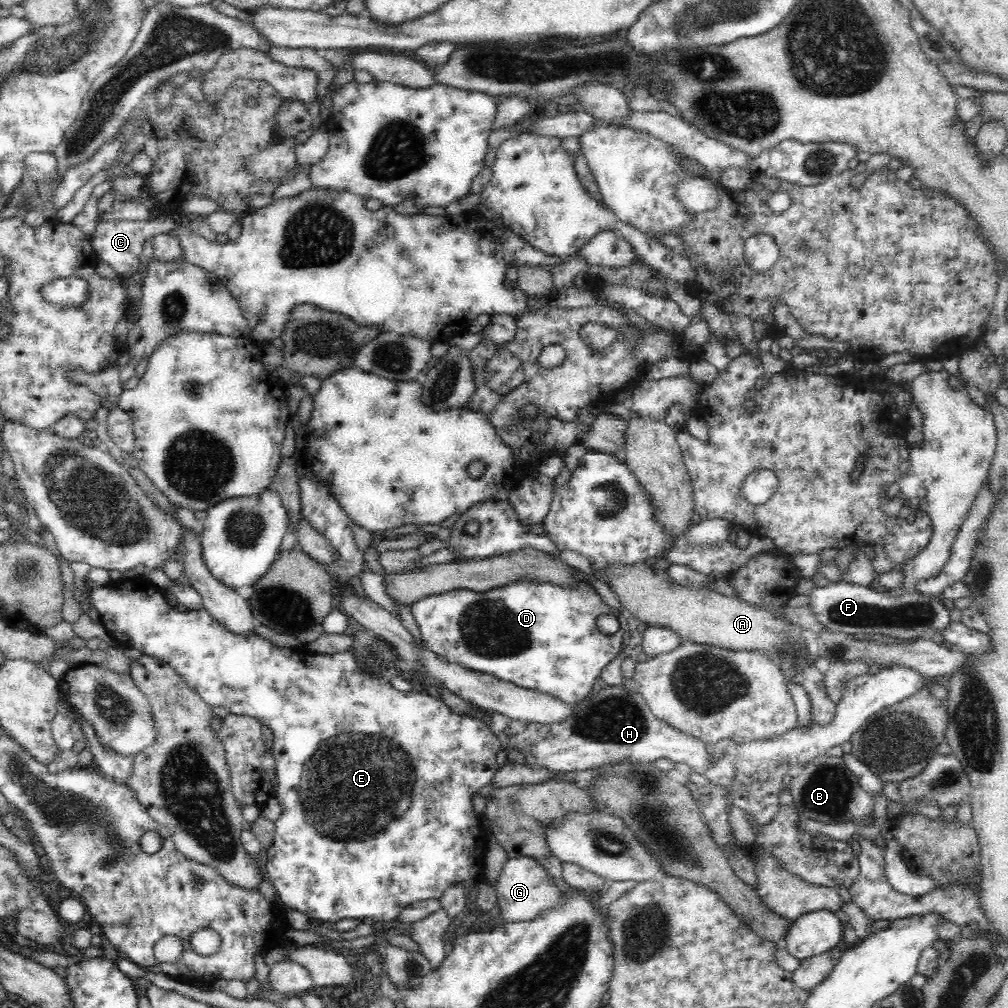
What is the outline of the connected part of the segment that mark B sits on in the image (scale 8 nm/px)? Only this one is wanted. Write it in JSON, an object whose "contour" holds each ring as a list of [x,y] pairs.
{"contour":[[[814,757],[804,768],[793,772],[789,792],[794,797],[796,811],[802,818],[817,820],[824,824],[840,824],[852,822],[862,825],[872,819],[874,798],[864,792],[858,779],[848,771],[840,757]]]}

